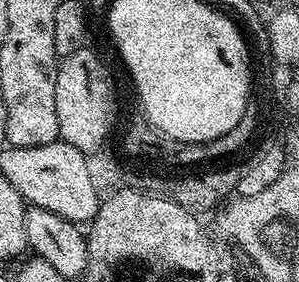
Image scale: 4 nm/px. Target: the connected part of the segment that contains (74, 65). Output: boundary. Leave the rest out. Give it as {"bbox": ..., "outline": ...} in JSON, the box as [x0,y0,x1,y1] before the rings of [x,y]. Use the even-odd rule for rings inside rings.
{"bbox":[55,46,117,153],"outline":[[[85,46],[77,53],[64,55],[55,68],[59,139],[84,153],[94,152],[109,138],[114,125],[111,114],[117,106],[111,75],[98,53],[91,50],[90,46]]]}

